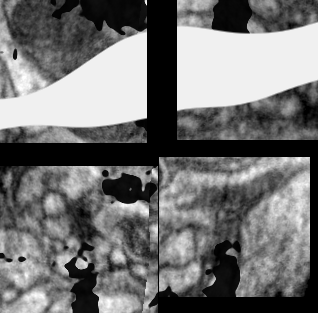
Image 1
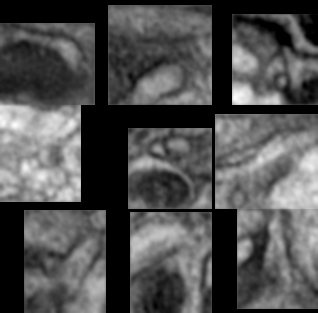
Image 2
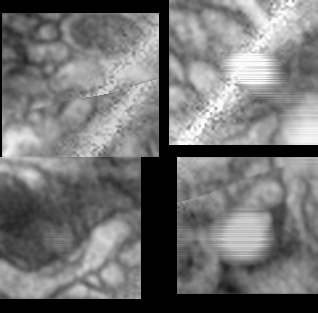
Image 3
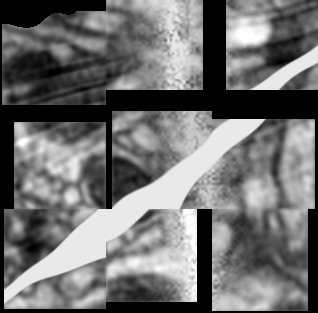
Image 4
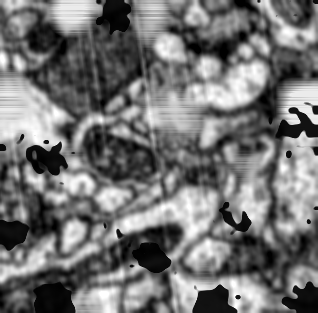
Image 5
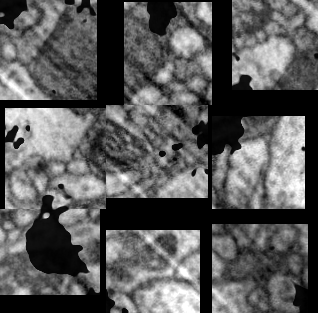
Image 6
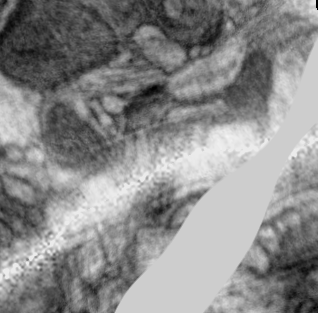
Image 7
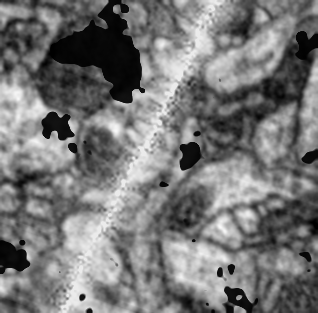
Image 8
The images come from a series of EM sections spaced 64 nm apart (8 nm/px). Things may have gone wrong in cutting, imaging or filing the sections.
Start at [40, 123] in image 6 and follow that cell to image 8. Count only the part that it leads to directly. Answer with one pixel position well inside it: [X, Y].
[19, 135]

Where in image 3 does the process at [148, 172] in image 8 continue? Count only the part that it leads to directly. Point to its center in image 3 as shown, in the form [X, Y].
[78, 75]

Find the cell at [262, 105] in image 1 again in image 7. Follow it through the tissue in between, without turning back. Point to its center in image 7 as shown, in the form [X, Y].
[166, 53]

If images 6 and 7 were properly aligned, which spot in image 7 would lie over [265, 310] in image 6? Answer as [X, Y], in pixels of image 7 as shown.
[312, 306]

